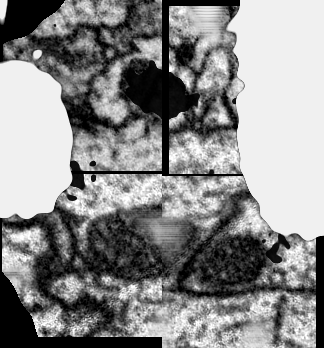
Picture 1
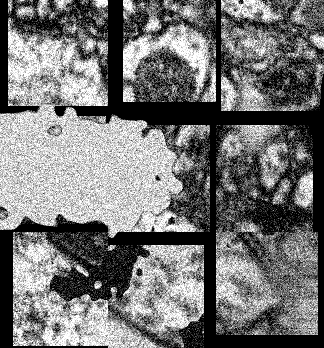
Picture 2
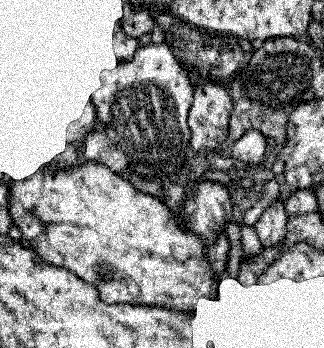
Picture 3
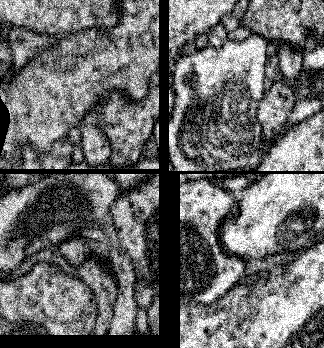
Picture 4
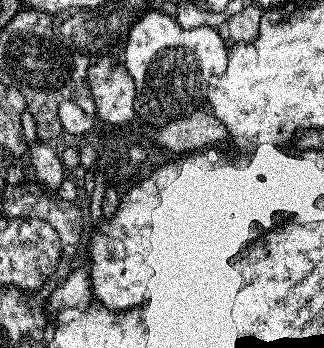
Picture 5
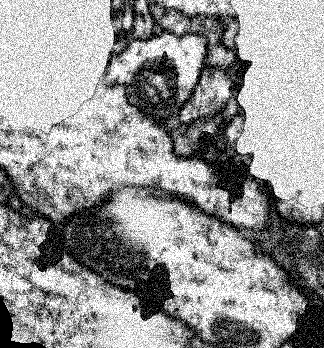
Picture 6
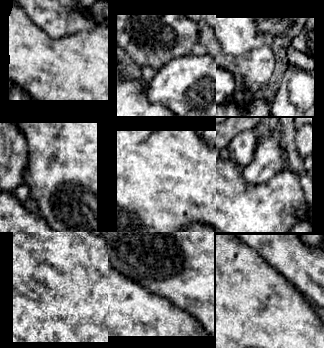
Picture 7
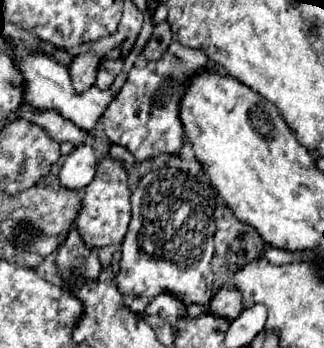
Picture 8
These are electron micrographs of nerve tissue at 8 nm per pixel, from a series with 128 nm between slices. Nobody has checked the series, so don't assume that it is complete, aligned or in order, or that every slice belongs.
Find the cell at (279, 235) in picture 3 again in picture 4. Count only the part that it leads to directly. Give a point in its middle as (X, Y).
(74, 252)

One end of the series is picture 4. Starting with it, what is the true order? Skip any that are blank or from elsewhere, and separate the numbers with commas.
4, 8, 3, 5, 2, 6, 7, 1

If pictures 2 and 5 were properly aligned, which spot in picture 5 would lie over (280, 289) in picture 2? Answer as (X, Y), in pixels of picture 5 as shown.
(41, 282)

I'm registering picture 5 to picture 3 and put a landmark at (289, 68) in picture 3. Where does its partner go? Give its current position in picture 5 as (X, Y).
(28, 47)

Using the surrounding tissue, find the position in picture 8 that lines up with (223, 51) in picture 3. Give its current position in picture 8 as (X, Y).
(69, 275)

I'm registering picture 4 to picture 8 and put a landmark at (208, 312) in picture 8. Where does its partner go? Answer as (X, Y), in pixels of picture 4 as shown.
(270, 38)

